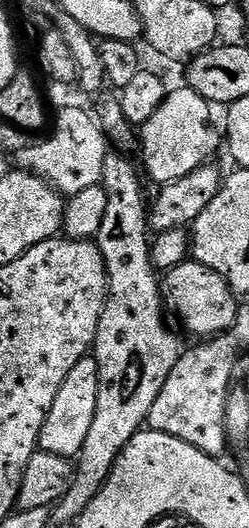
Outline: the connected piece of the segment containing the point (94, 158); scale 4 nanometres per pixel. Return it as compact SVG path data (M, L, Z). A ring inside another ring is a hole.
M66 108L58 117L53 117L54 133L39 144L31 143L17 153L17 167L33 176L40 176L54 187L63 197L69 198L88 190L88 186L102 183L104 158L108 151L108 141L102 133L102 125L93 115L82 108Z

